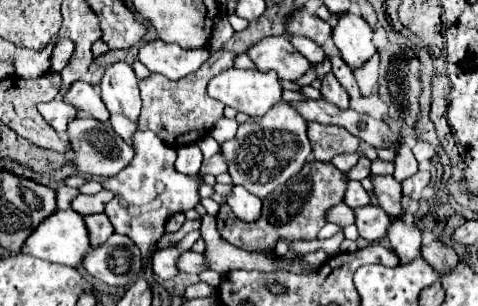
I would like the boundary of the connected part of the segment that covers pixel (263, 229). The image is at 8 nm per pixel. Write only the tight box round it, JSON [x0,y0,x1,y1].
[217,160,349,252]

